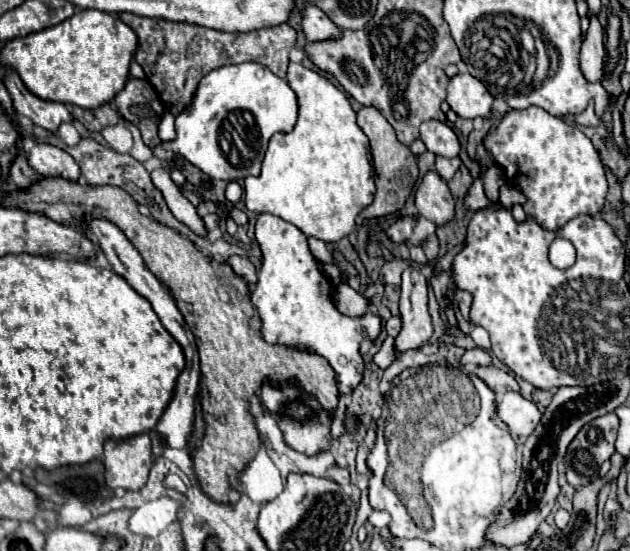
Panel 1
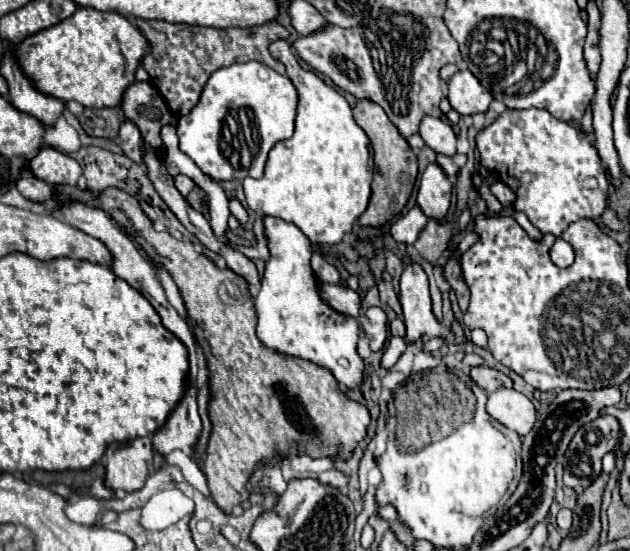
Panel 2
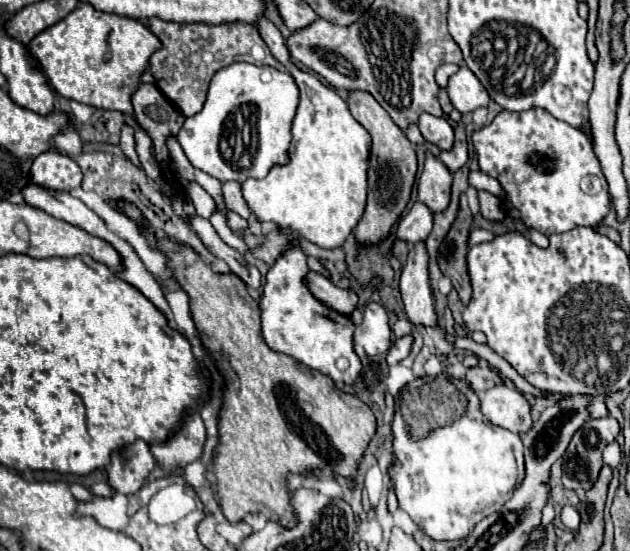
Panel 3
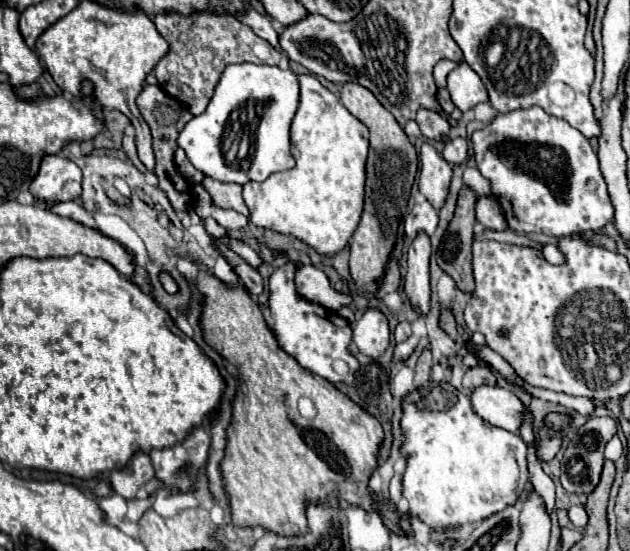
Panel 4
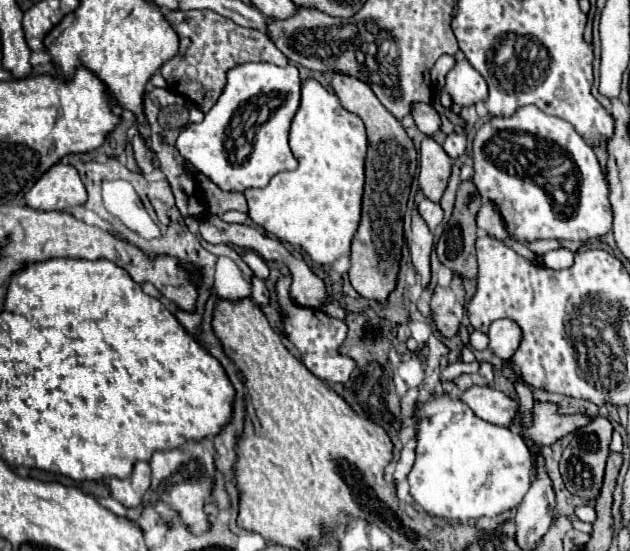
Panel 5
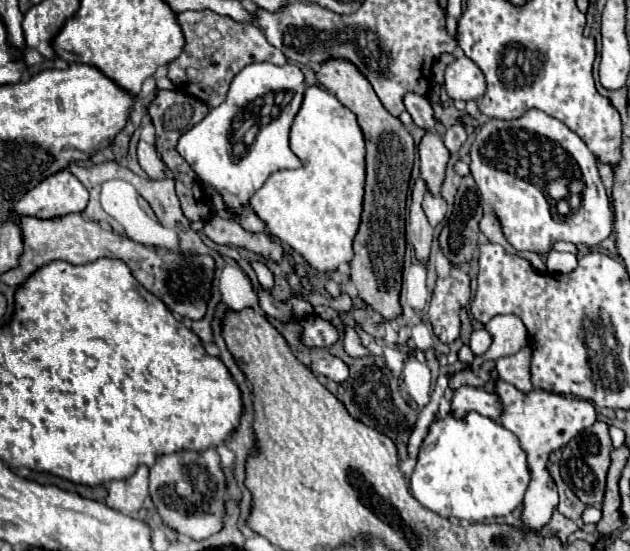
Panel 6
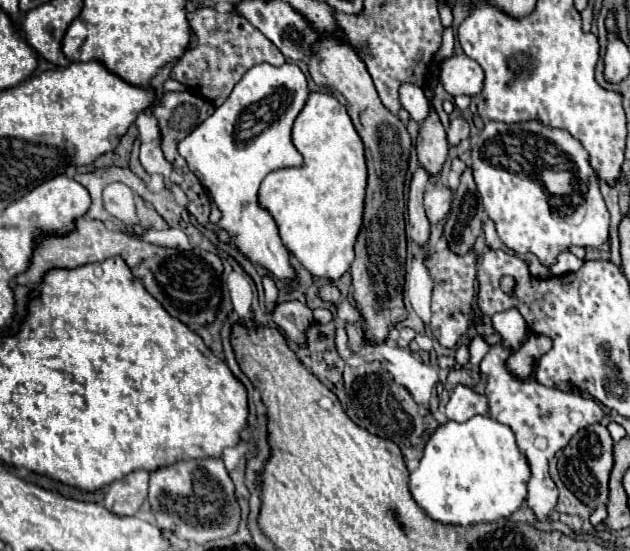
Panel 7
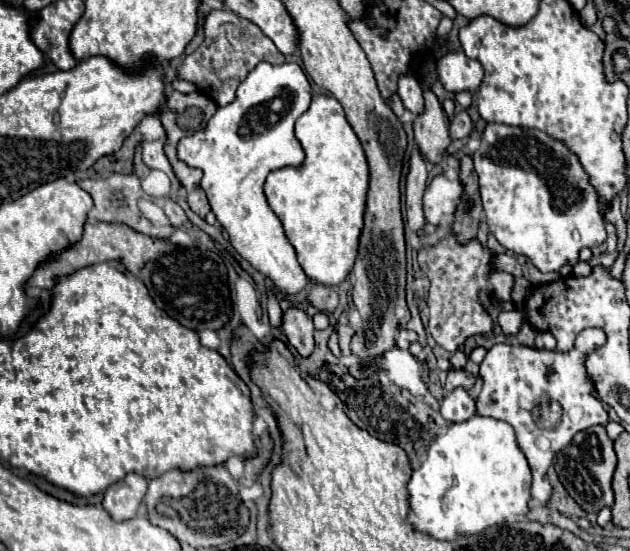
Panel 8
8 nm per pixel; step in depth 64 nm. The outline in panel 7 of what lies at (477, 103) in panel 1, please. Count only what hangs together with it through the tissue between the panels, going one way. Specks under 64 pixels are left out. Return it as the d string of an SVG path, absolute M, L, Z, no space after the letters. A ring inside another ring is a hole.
M454 54L440 64L440 82L452 96L474 96L484 84L484 72L480 64L466 54Z

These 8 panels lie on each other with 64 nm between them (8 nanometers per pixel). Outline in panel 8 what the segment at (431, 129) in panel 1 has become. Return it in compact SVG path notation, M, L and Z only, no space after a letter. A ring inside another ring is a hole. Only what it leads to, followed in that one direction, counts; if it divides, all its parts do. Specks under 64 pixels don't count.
M410 74L398 76L398 94L410 112L416 114L416 112L420 112L420 108L424 108L422 88L414 76L410 76Z

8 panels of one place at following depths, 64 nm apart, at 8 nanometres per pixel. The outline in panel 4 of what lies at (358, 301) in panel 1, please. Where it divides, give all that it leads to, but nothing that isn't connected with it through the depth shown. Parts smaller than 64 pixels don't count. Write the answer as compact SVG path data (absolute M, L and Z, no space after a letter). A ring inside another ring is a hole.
M290 258L294 264L296 264L296 292L314 302L314 304L320 304L328 310L338 310L340 306L346 306L352 302L352 298L348 294L342 294L342 292L336 292L330 284L328 284L328 278L322 270L314 268L314 266L304 266L304 264L298 264L294 258Z

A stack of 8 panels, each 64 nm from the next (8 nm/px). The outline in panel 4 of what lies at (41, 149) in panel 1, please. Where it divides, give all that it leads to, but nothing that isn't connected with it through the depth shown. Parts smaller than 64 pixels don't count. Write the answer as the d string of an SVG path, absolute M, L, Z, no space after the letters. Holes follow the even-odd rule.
M46 156L44 158L44 164L40 166L40 172L38 172L36 180L32 180L32 184L30 184L30 194L34 196L34 200L50 202L46 206L52 206L52 202L78 200L80 194L82 194L82 172L68 158L62 158L62 156Z

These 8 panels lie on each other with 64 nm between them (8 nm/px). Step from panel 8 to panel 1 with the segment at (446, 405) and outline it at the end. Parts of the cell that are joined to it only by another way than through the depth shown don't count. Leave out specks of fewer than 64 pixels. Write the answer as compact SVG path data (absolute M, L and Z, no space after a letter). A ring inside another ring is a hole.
M504 392L496 398L496 414L518 438L532 434L532 428L540 422L540 410L532 400L526 400L518 392Z

